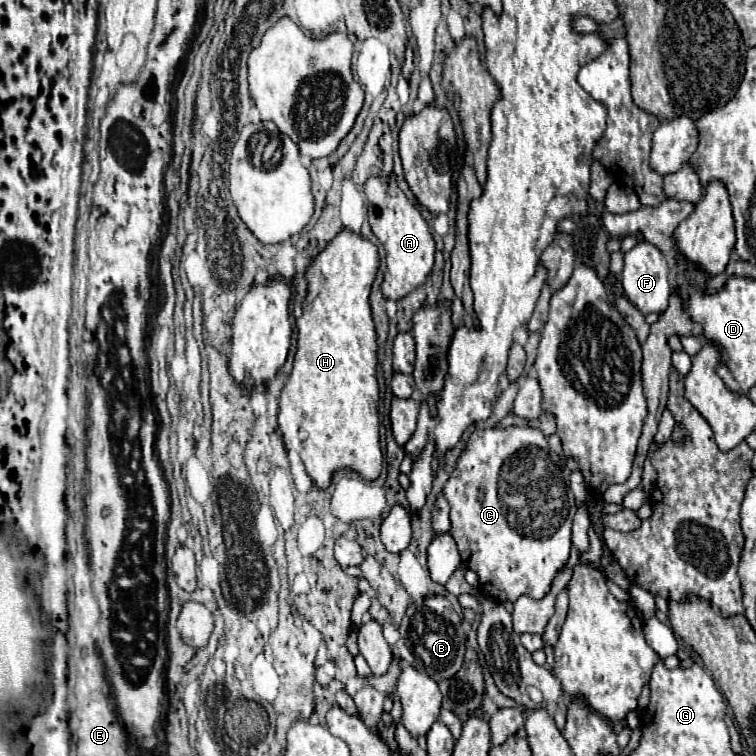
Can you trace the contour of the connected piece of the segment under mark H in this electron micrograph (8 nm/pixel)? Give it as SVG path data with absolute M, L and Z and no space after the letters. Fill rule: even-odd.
M340 231L332 241L330 245L316 255L316 259L312 261L306 277L308 277L308 295L306 295L306 301L302 305L302 315L298 317L296 321L296 327L298 327L298 351L294 355L294 367L292 367L292 373L288 375L288 381L280 393L280 399L278 399L278 433L282 435L282 441L284 441L284 447L288 451L296 451L306 467L306 473L310 475L312 483L318 487L318 489L326 489L332 481L332 475L336 471L342 471L342 469L348 469L348 471L354 471L358 475L362 475L364 479L368 481L374 481L380 477L382 473L382 451L380 451L380 437L379 437L379 418L378 418L378 381L376 381L376 329L374 329L374 321L372 321L372 311L370 311L370 303L368 303L368 295L370 295L370 287L374 283L374 277L376 277L376 271L378 271L378 251L376 251L376 245L372 245L370 241L362 239L360 235L354 235L354 233L348 233L348 231Z

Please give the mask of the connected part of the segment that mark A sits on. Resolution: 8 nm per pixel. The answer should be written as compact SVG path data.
M370 177L364 183L364 193L368 199L368 221L372 233L386 249L388 269L384 273L382 293L390 299L402 299L418 285L422 285L432 271L436 243L430 233L430 225L424 221L422 213L406 199L394 177Z

